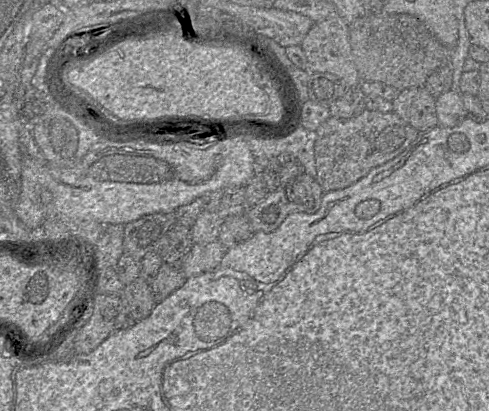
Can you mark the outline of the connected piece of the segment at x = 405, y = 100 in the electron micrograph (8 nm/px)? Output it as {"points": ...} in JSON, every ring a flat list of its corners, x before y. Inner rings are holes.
{"points":[[424,86,405,88,392,101,393,112,419,132,424,132,438,125,435,99]]}

